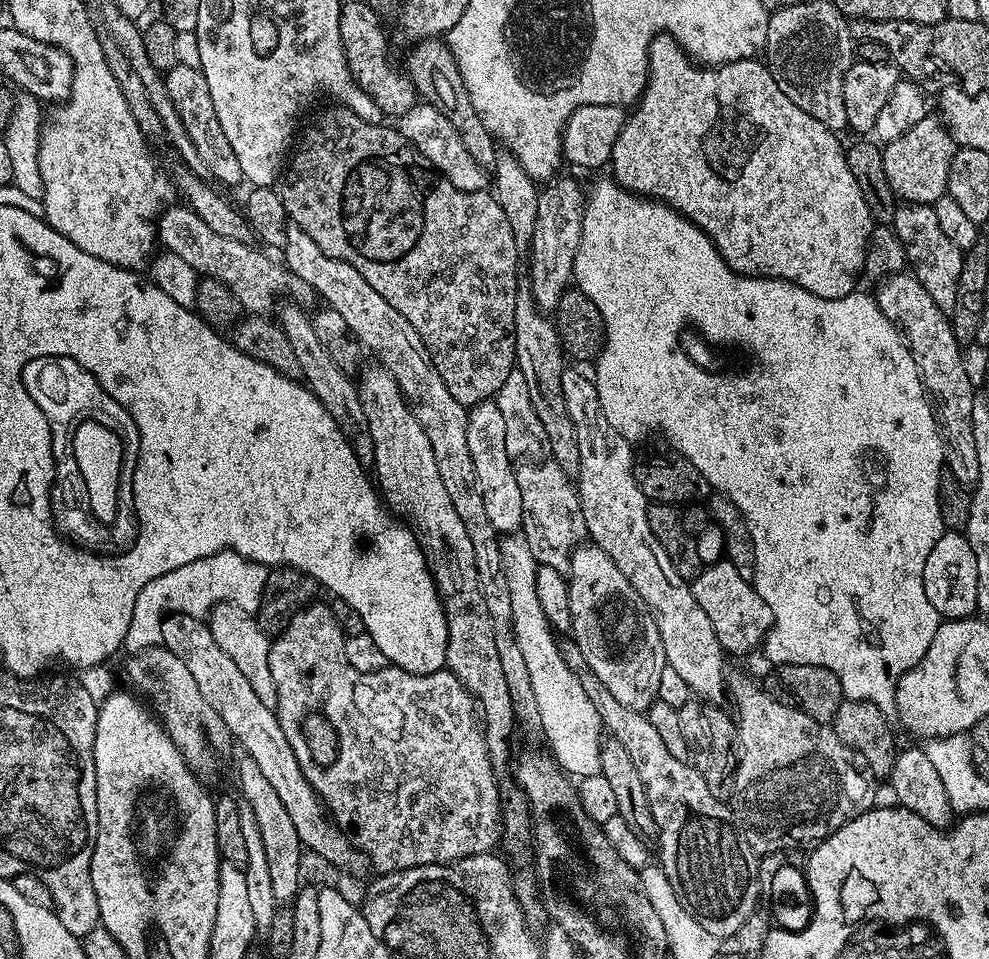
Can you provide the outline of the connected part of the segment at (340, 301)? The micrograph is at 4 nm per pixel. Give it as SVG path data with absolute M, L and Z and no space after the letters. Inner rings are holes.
M289 223L286 230L286 246L282 250L282 263L288 271L295 274L307 289L313 288L324 299L327 307L338 310L342 318L346 318L346 326L360 341L365 349L373 352L375 359L392 375L394 382L402 390L408 401L414 418L426 430L426 438L430 438L430 450L434 450L434 463L438 466L438 474L442 483L450 493L450 502L454 502L454 511L462 518L462 526L466 526L466 534L474 545L474 566L478 566L478 582L482 586L482 598L486 602L486 611L490 614L490 626L494 626L494 647L498 649L498 662L502 665L502 674L506 678L506 690L510 690L512 713L519 725L528 732L539 733L542 726L542 714L538 714L538 701L534 695L534 686L530 682L530 673L522 650L518 650L518 638L514 634L514 609L510 599L510 589L506 583L506 570L502 566L500 553L500 536L490 526L490 518L486 514L486 502L482 502L482 494L476 487L474 462L470 459L470 446L466 442L466 426L468 425L468 408L454 402L454 394L446 390L446 382L442 382L442 374L428 357L422 338L418 338L418 330L350 266L350 262L342 262L338 258L330 258L314 243L314 238L306 234L296 224Z

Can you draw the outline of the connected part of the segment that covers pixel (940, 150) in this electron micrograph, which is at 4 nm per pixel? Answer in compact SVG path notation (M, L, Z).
M925 114L922 122L910 126L902 138L894 138L894 142L883 145L882 166L886 166L886 178L897 201L933 205L938 198L945 196L950 178L950 161L954 159L957 147L936 114Z

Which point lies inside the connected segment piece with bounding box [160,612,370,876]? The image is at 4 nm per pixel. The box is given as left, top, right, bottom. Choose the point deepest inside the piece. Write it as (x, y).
(254, 725)

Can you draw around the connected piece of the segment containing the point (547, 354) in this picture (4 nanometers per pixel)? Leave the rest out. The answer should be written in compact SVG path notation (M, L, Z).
M528 286L516 289L516 313L514 314L516 327L516 362L515 367L526 377L526 387L530 389L530 403L538 414L542 427L546 429L546 438L550 438L550 456L556 461L566 474L576 478L580 475L580 455L578 454L578 430L574 430L574 422L570 422L570 410L566 410L566 398L562 394L562 374L566 367L566 349L560 342L560 333L555 323L536 305L536 298Z

